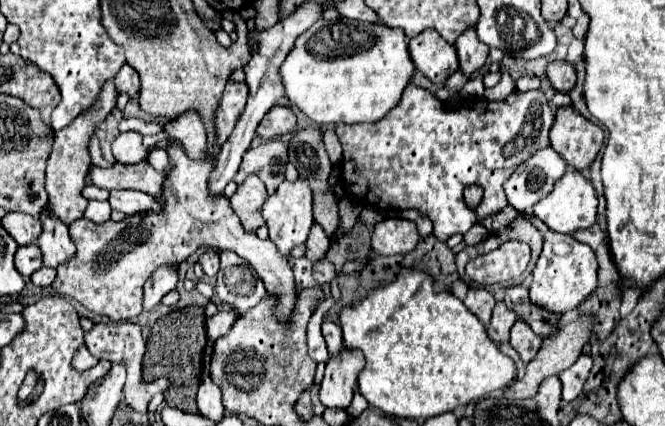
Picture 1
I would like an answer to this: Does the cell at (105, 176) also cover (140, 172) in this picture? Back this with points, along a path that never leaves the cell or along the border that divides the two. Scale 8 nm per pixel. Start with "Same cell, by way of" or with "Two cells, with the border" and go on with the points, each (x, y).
Same cell, by way of (123, 177)

